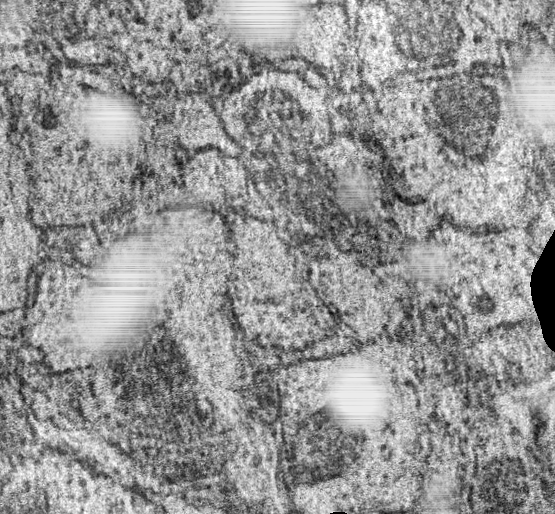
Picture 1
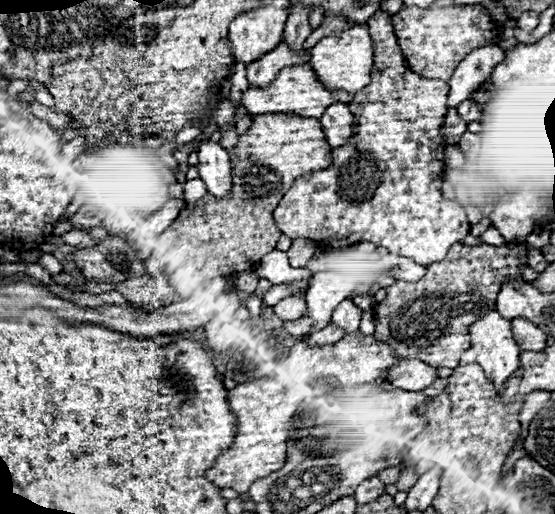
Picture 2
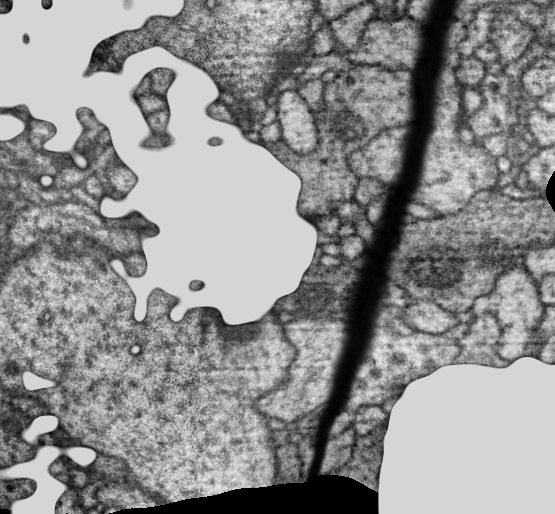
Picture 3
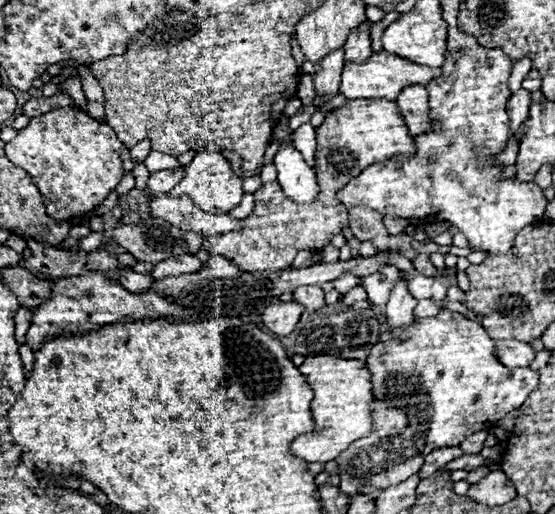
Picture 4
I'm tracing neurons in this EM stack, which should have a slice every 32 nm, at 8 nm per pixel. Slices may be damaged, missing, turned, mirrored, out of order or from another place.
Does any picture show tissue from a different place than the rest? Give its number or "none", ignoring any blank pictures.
1

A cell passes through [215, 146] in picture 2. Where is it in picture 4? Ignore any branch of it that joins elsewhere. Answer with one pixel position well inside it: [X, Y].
[295, 175]

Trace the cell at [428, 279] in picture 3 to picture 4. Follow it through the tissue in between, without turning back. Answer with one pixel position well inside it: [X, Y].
[519, 294]

